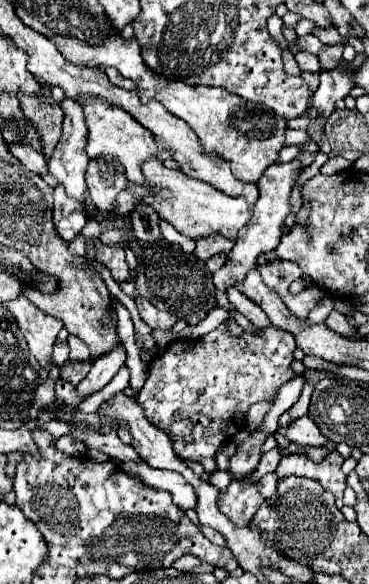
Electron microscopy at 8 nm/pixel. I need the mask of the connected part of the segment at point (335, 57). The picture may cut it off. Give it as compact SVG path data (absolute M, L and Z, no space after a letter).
M325 46L319 54L321 60L321 68L335 68L341 62L341 54L343 54L343 46Z

